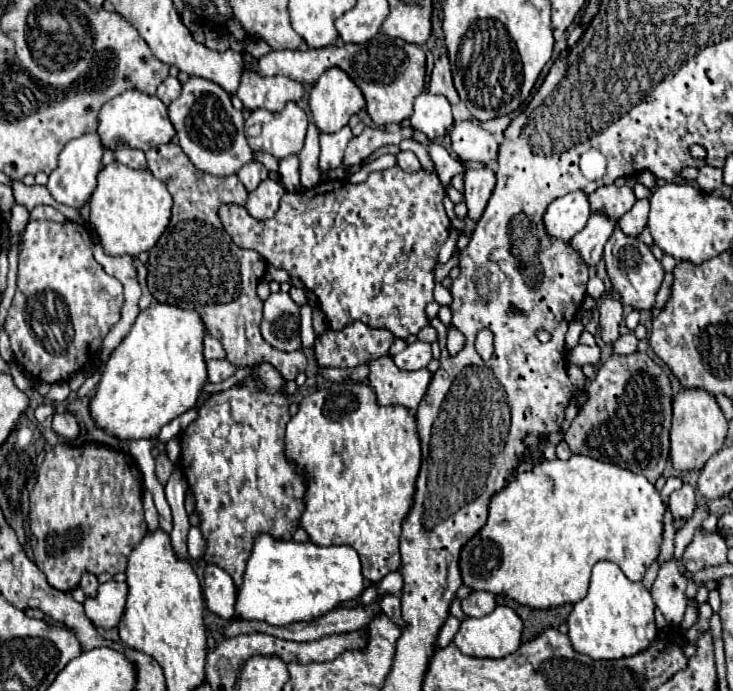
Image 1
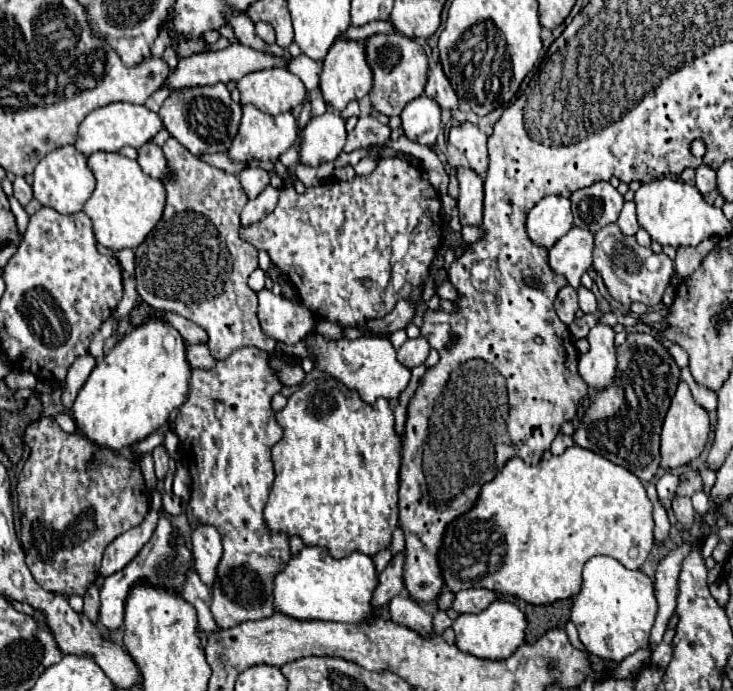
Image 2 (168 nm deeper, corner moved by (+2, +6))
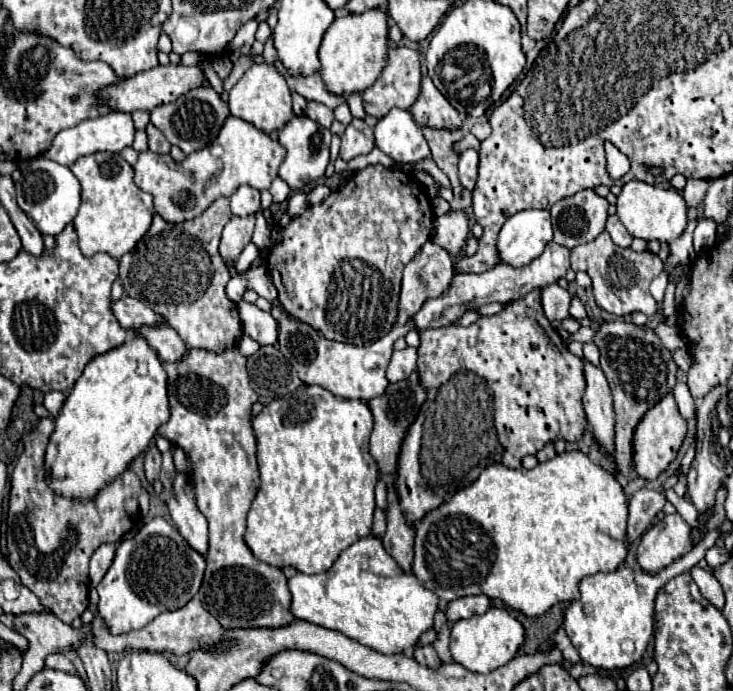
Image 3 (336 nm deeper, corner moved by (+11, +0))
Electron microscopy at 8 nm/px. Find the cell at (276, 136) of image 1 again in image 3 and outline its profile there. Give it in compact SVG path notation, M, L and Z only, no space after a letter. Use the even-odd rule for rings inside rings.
M228 117L224 121L224 127L220 129L218 137L214 139L214 143L192 151L186 155L184 161L174 161L170 155L160 155L160 153L152 153L152 151L142 151L138 157L138 163L134 165L134 181L142 191L148 191L154 197L154 211L168 223L184 223L188 219L194 219L198 215L202 215L216 199L220 197L230 197L232 193L236 193L236 189L240 185L250 185L258 191L270 189L270 183L276 179L278 175L278 167L284 161L286 153L284 147L278 141L272 141L266 133L262 133L260 129L256 129L252 123L246 123L244 119L238 117Z

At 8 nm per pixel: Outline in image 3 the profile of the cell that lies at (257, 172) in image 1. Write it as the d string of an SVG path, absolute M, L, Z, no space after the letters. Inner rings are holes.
M242 185L232 197L230 197L230 209L236 217L248 217L260 211L260 191L252 189L248 185Z

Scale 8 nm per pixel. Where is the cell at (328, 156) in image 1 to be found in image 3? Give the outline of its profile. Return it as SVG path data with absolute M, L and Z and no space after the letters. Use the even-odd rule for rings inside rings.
M306 115L294 117L278 135L278 143L286 149L286 159L280 165L278 177L284 179L290 189L302 189L306 183L320 179L330 161L330 137L332 133L316 125L316 121L312 121L310 117Z

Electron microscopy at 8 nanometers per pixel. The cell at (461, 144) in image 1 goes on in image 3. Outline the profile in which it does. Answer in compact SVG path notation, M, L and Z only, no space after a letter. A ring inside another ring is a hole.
M466 149L460 153L460 183L464 189L472 191L476 187L478 177L478 153L474 149Z

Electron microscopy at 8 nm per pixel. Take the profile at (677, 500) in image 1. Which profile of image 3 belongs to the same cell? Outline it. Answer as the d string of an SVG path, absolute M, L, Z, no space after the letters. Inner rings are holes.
M666 515L654 523L636 547L636 559L646 573L658 573L692 551L692 529L678 515Z

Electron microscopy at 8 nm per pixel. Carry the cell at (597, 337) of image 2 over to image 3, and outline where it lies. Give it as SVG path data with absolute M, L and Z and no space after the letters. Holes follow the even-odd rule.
M586 361L586 391L584 391L584 411L588 425L592 427L594 441L600 451L614 453L614 407L608 381L600 367L594 367Z

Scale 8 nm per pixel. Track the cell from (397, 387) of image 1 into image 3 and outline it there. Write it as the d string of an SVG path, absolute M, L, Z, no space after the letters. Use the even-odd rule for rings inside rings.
M272 305L270 313L278 321L280 353L292 363L292 367L298 371L300 379L306 385L320 385L336 397L360 399L360 401L368 401L386 391L386 387L388 387L386 367L388 367L390 355L394 351L392 345L398 337L405 337L409 331L415 330L414 324L409 320L405 325L394 325L392 331L388 335L384 335L382 339L378 339L370 345L364 345L364 347L356 347L356 345L348 345L348 343L328 341L316 329L312 329L308 323L290 319L290 315L278 305Z

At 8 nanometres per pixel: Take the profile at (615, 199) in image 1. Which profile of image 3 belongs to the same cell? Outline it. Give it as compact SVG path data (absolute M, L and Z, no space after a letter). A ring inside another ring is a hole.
M584 189L574 197L560 199L550 209L554 243L574 249L576 245L592 241L604 231L608 219L608 201L598 197L592 189Z

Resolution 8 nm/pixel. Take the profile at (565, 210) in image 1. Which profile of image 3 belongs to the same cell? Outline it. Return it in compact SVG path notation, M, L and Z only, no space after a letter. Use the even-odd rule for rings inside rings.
M528 209L512 215L498 235L498 259L504 265L524 267L544 251L552 239L550 213L546 209Z

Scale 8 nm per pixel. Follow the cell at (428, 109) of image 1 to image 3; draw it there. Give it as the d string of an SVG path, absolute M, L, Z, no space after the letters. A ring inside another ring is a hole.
M390 109L378 119L374 127L376 147L396 163L416 163L420 159L430 159L428 143L414 123L410 111Z

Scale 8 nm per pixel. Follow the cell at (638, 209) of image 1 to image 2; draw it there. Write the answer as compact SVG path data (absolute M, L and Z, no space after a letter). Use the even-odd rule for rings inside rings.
M633 201L625 203L625 207L619 213L617 225L619 225L623 235L635 235L639 231L639 221L637 221L637 213L635 213L635 203Z

